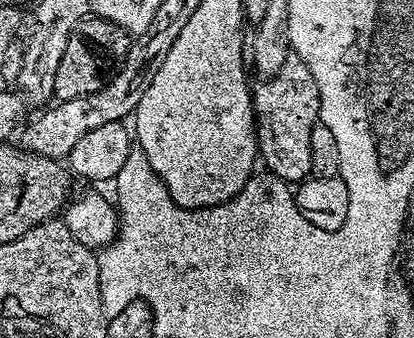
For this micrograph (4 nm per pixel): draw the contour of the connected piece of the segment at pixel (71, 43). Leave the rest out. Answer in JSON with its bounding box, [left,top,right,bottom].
[53,17,132,101]

